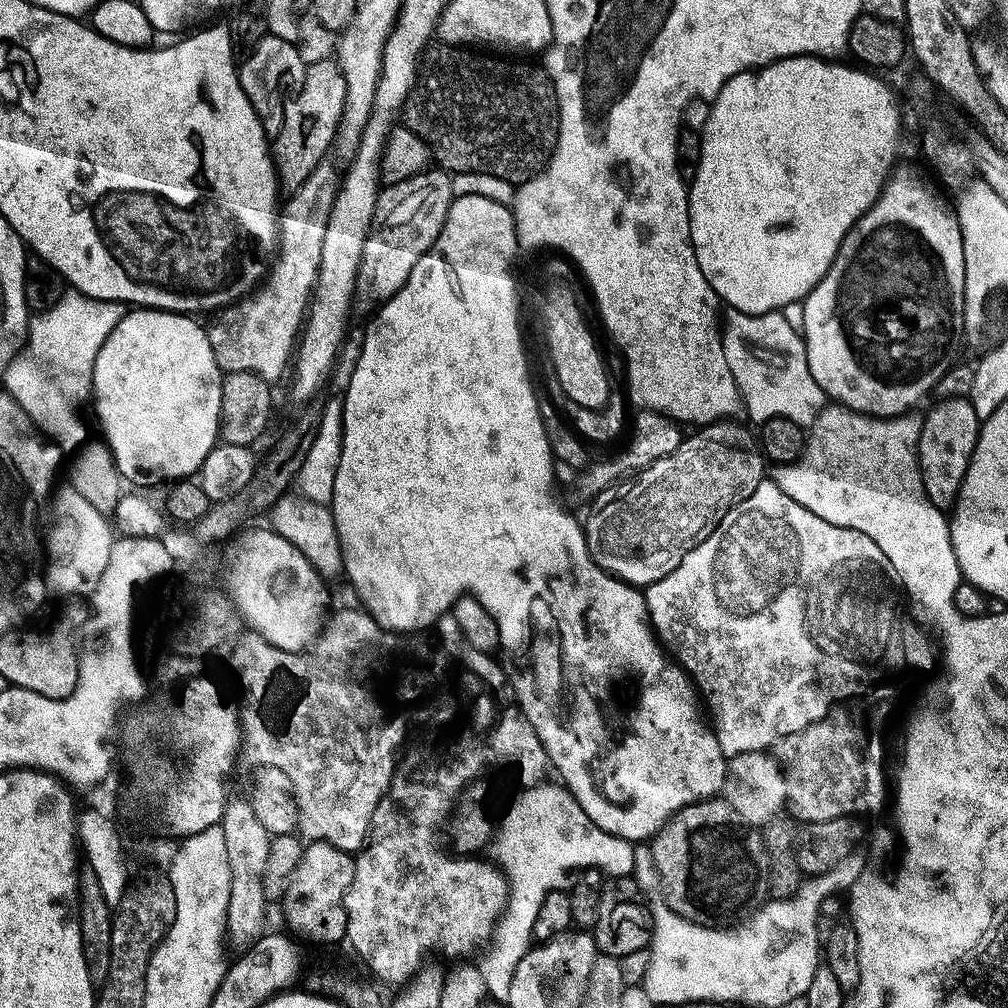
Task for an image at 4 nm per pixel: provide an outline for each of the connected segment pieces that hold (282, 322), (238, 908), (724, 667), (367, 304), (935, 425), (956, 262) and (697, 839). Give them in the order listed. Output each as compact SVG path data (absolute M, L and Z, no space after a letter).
M325 162L306 178L306 186L287 197L280 219L280 246L270 268L270 279L251 296L223 309L218 316L220 321L208 328L210 346L214 346L214 358L221 372L258 374L267 384L276 386L284 371L289 371L319 280L327 224L337 191L336 168L332 162Z
M236 798L229 799L222 825L227 853L230 856L230 871L233 875L233 889L230 893L228 912L227 939L246 950L257 943L266 934L267 928L264 915L270 908L270 902L261 891L264 875L266 874L266 858L270 858L272 837L268 835L266 826L258 822L251 803L244 804Z
M774 482L760 484L758 490L754 490L754 494L746 498L746 502L730 510L726 518L722 518L714 534L710 534L706 542L702 542L702 546L690 550L690 554L682 558L678 568L662 578L662 582L651 584L646 589L646 599L648 618L661 645L671 653L675 663L688 673L692 683L696 685L710 713L718 742L729 758L751 752L767 753L775 749L786 738L806 730L811 724L825 720L837 702L851 701L857 695L855 692L859 684L876 680L879 676L888 676L891 672L905 671L908 663L910 644L909 641L906 642L906 593L901 586L898 570L891 565L890 558L886 558L886 554L882 554L882 550L878 550L876 543L870 542L866 534L853 528L841 528L838 524L818 518L818 514L810 514L806 506L798 506L798 502L794 502L794 498L790 498L790 494L783 492Z
M434 170L406 182L389 185L379 193L372 229L359 266L356 301L352 310L355 317L373 315L397 296L418 262L435 246L456 199L452 181L447 173Z
M966 398L948 400L938 405L930 414L927 413L925 417L918 450L920 468L923 470L923 485L930 494L930 500L945 512L959 500L969 462L976 452L981 427L982 422L976 409Z
M897 167L892 179L884 187L884 192L878 202L850 230L850 234L842 242L832 269L822 278L822 282L803 301L806 322L802 333L805 344L808 345L808 361L814 380L822 386L825 397L829 401L866 416L891 418L904 416L907 412L919 409L920 403L943 382L948 371L956 364L960 356L960 343L966 337L964 326L964 295L966 294L966 254L964 239L957 213L936 193L936 188L916 168Z
M726 799L702 800L683 808L656 833L651 845L660 875L660 888L669 906L682 918L704 928L731 928L744 923L764 907L771 890L769 841L759 827L752 827L744 821L739 810Z

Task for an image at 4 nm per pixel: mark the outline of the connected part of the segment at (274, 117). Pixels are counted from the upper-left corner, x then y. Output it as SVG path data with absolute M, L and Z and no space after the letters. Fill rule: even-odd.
M269 34L264 36L247 59L239 69L240 85L246 98L250 98L264 131L269 137L275 138L284 125L284 105L300 91L309 67L303 64L297 45Z

